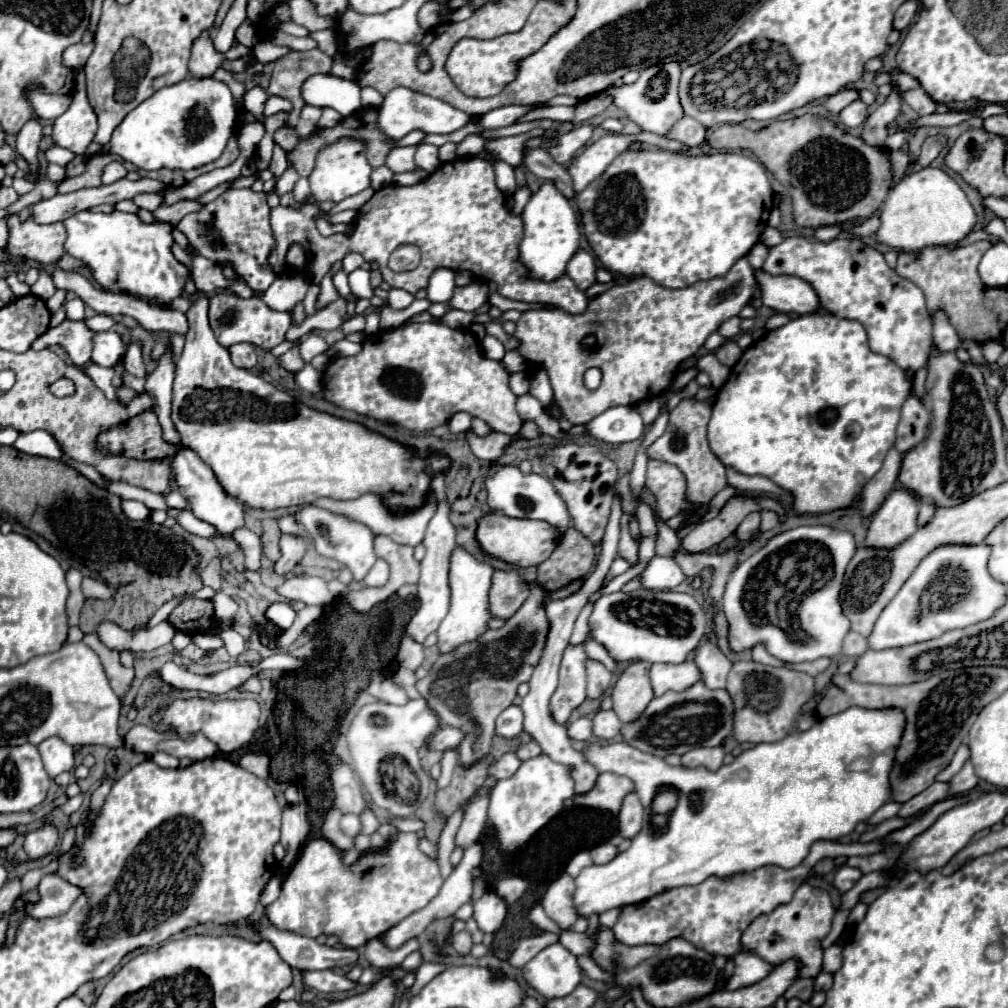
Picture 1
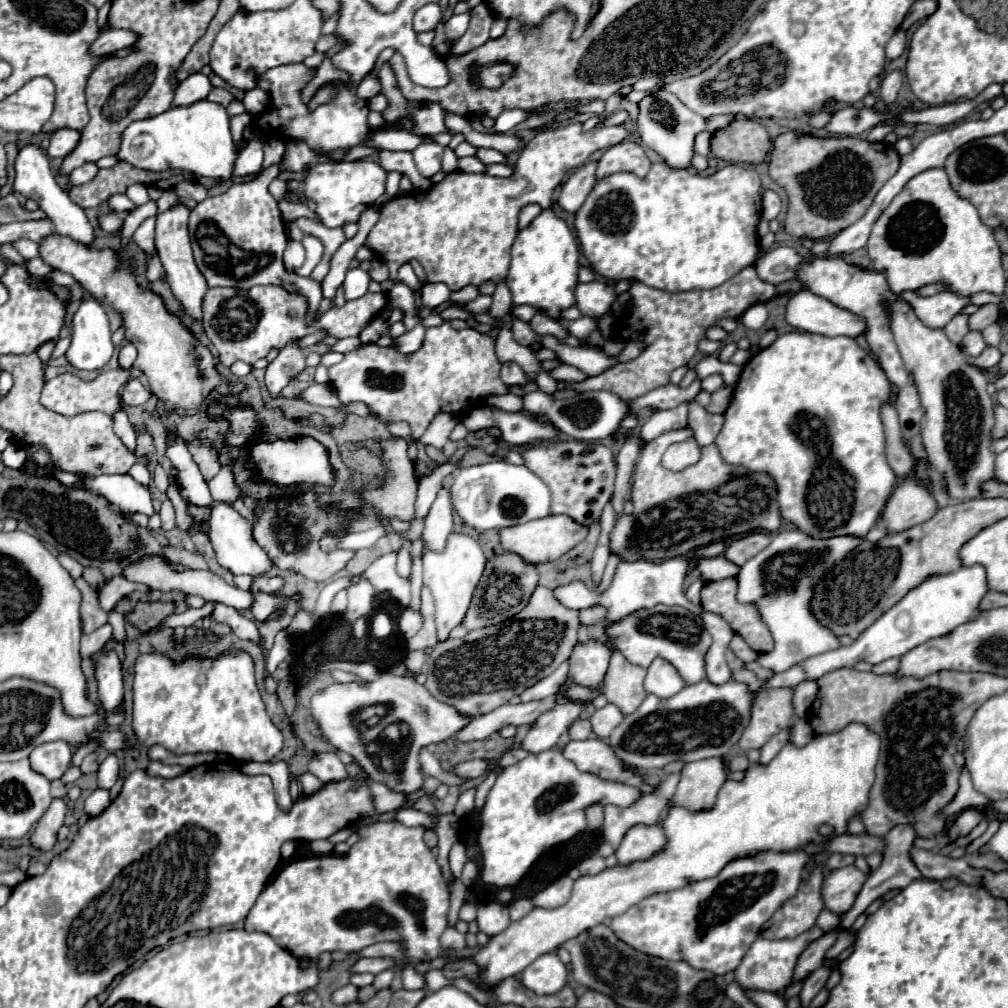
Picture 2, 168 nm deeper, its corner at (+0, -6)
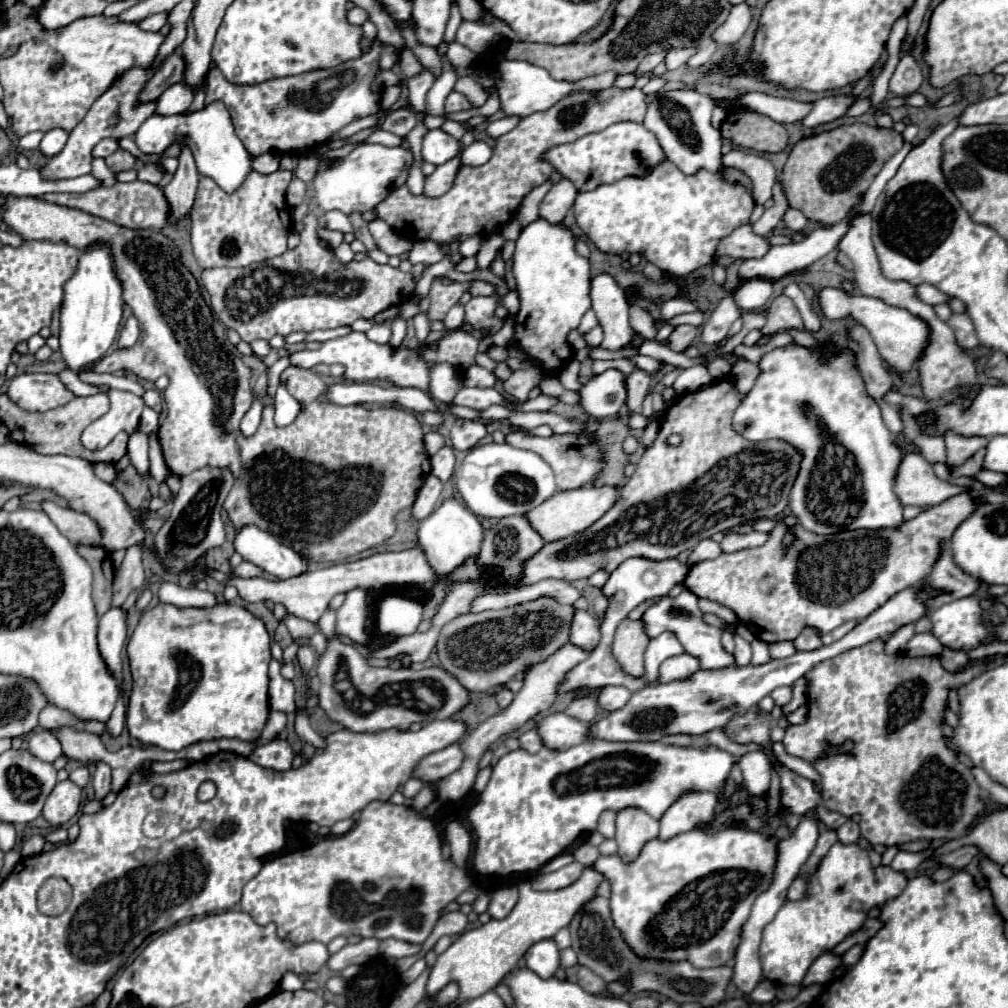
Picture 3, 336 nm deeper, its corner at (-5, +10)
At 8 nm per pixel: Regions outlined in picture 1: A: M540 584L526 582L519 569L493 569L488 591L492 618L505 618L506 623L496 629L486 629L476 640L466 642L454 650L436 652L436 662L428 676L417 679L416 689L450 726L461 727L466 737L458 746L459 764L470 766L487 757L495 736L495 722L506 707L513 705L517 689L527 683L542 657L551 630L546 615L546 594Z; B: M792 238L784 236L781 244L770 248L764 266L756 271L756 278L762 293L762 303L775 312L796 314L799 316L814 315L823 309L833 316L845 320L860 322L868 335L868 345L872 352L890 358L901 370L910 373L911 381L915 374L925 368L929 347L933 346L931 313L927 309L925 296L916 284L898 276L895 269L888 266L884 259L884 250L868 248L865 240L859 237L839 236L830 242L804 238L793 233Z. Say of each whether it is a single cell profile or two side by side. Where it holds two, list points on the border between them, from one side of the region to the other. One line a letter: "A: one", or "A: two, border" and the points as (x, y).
A: two, border (529, 582), (527, 597), (519, 608), (506, 619)
B: two, border (760, 269), (772, 275), (795, 275), (805, 279), (817, 294), (822, 308)

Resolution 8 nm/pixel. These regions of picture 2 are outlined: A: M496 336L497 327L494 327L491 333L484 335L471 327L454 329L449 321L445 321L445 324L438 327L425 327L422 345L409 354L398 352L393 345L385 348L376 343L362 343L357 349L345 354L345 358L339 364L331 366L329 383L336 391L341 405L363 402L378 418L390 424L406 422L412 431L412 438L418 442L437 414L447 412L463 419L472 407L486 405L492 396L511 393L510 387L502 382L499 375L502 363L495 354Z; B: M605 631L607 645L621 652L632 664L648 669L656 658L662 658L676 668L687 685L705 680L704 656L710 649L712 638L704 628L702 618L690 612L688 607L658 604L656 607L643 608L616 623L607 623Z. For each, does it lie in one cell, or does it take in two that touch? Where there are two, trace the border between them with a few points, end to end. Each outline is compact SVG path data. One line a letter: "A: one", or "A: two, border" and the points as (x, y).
A: one
B: one

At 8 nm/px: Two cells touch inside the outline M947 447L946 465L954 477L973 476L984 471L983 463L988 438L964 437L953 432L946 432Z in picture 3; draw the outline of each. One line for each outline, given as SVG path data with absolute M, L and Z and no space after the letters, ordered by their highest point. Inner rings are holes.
M946 432L944 439L947 447L946 465L952 467L963 464L977 450L986 448L988 444L988 438L977 436L967 438L953 432Z
M979 449L971 458L968 458L968 460L965 460L963 464L960 464L959 466L950 466L947 465L947 468L949 469L950 473L954 477L959 476L973 476L979 473L979 471L984 471L983 463L984 463L984 457L985 457L986 449Z

